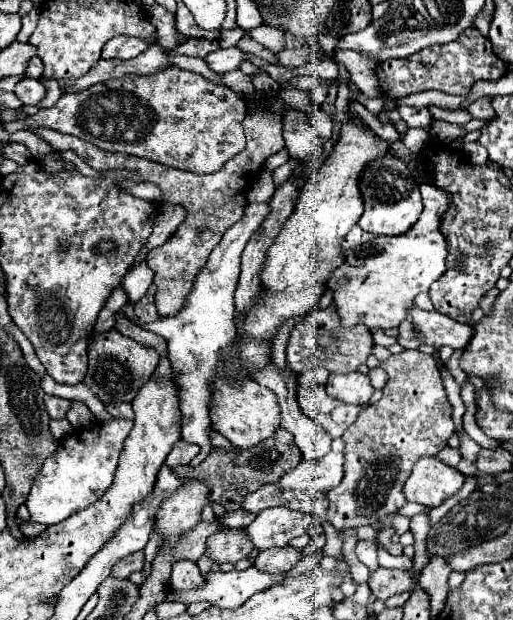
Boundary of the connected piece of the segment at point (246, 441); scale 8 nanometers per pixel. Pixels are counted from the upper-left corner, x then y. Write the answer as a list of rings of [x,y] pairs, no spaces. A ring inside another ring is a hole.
[[[222,379],[214,383],[214,395],[210,401],[210,419],[212,429],[222,433],[232,445],[240,449],[248,449],[262,439],[272,437],[272,433],[280,427],[278,401],[274,393],[252,379]]]

